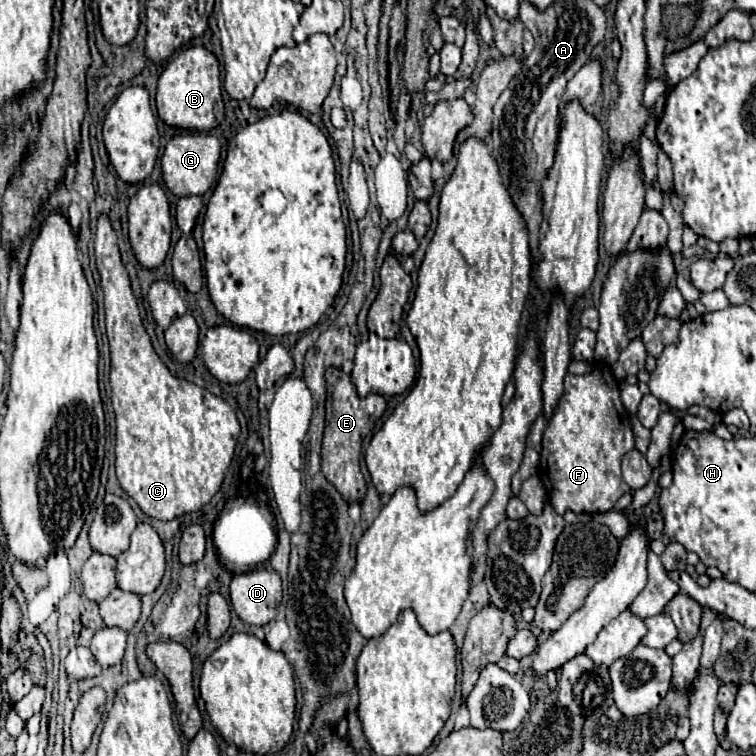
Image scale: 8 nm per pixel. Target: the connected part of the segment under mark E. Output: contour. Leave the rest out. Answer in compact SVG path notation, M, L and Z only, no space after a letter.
M340 368L326 370L326 430L322 440L322 474L334 484L346 502L360 502L366 494L366 484L360 472L362 440L372 432L374 422L386 410L386 400L380 396L360 398L354 386L354 378Z

